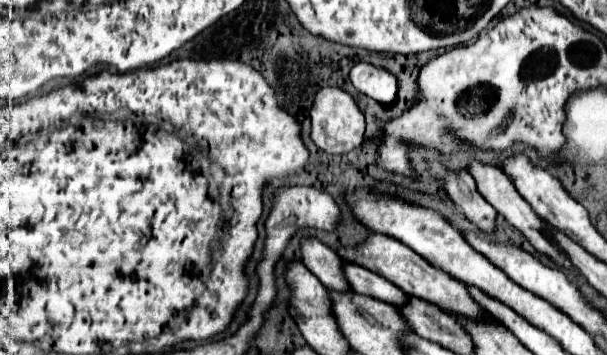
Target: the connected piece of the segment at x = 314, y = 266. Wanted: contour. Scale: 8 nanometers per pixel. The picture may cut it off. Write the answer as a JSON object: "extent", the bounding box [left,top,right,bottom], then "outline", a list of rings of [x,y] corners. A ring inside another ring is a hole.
{"extent":[302,239,352,291],"outline":[[[302,239],[304,265],[324,283],[326,289],[352,291],[348,281],[344,281],[344,261],[338,253],[316,239]]]}

